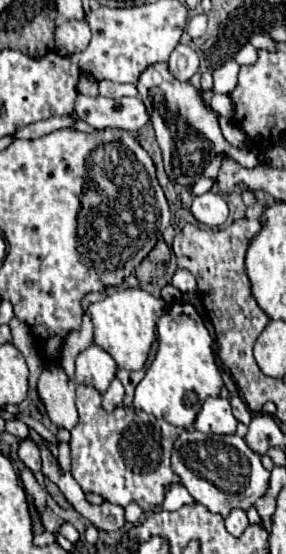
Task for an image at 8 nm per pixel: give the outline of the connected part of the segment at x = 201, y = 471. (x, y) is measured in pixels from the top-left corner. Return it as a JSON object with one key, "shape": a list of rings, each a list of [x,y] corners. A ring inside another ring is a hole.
{"shape":[[[182,430],[172,448],[172,468],[196,502],[222,516],[228,516],[232,508],[248,510],[254,506],[266,492],[270,480],[270,472],[262,466],[260,454],[250,450],[244,438],[236,434],[220,436],[202,434],[198,430]]]}

